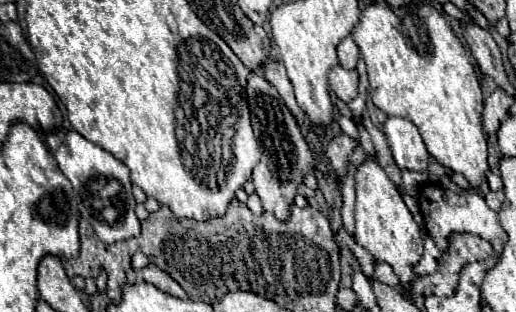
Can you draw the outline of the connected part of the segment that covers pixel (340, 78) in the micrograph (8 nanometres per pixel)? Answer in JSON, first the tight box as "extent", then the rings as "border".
{"extent":[329,65,359,103],"border":[[[335,65],[333,69],[329,69],[329,87],[341,101],[349,103],[351,99],[357,97],[359,87],[357,69],[343,69],[341,65]]]}

